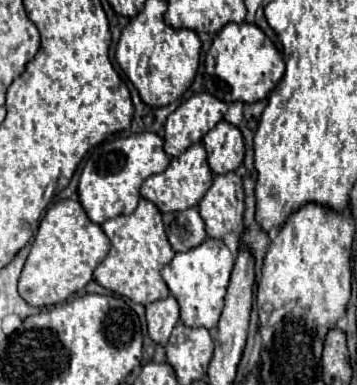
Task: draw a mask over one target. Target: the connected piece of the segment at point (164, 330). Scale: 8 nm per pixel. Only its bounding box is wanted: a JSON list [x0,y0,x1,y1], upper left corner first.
[147,295,179,345]

